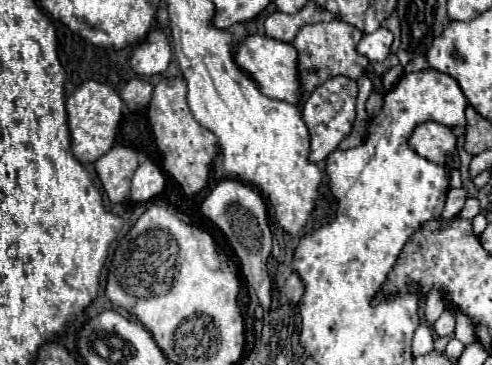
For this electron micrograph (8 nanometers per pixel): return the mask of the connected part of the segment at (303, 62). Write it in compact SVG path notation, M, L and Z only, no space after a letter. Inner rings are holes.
M333 19L329 23L305 25L297 33L293 47L297 49L297 55L299 55L297 57L297 75L299 75L303 95L311 95L319 85L333 79L335 75L343 75L343 77L357 81L365 73L369 61L355 51L361 35L363 33L357 27L353 27L345 21L339 21L339 19Z

